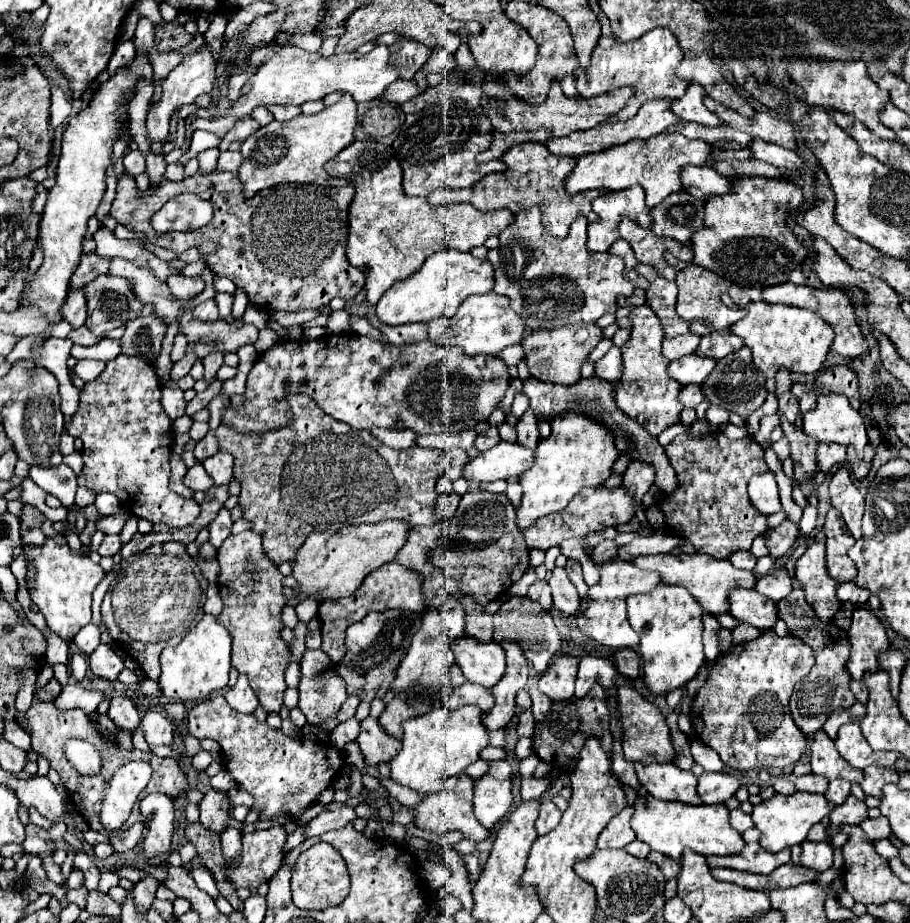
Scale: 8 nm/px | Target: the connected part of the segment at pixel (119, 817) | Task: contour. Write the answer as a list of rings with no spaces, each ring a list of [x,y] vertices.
[[[129,762],[111,778],[111,784],[105,792],[99,814],[100,821],[105,830],[119,830],[123,822],[129,818],[131,808],[139,796],[139,792],[147,786],[151,778],[151,766],[149,762]]]

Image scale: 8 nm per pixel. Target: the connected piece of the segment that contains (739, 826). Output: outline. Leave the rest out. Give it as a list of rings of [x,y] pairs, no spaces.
[[[735,808],[735,810],[729,812],[729,820],[731,820],[731,826],[733,826],[737,832],[745,832],[747,828],[753,828],[753,826],[755,826],[753,820],[751,820],[751,816],[745,814],[745,812],[741,812],[739,808]]]

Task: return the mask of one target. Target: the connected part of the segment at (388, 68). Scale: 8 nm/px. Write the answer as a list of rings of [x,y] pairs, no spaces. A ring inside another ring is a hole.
[[[272,43],[256,48],[248,57],[248,66],[257,67],[249,82],[251,90],[241,94],[237,114],[251,116],[257,106],[273,106],[273,104],[303,104],[309,100],[319,100],[329,92],[349,92],[355,102],[369,102],[379,98],[383,90],[397,80],[397,68],[389,64],[389,48],[379,44],[369,54],[349,52],[323,58],[321,54],[305,52],[297,46],[280,46]]]

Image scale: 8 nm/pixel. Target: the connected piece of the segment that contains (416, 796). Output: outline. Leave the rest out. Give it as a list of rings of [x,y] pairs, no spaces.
[[[391,778],[379,780],[379,782],[381,782],[381,786],[385,786],[385,788],[389,790],[389,794],[391,794],[393,798],[397,798],[399,804],[403,804],[403,806],[415,806],[415,804],[419,804],[419,800],[423,800],[423,794],[419,794],[419,792],[415,792],[415,790],[409,790],[409,788],[405,788],[405,786],[399,786],[399,784],[393,782]]]

